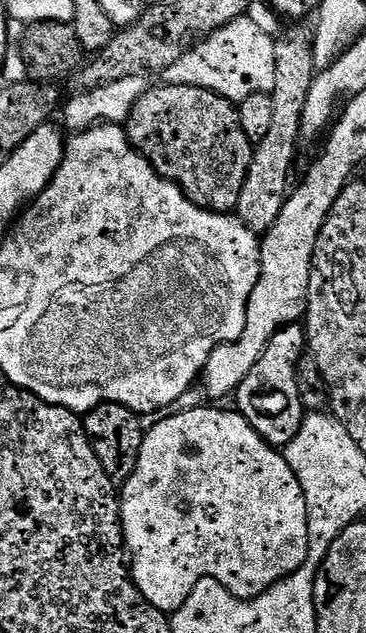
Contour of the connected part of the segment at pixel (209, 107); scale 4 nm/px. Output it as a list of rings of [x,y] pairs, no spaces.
[[[161,85],[147,88],[126,118],[124,129],[130,143],[153,164],[155,172],[161,178],[167,178],[180,186],[197,206],[214,210],[218,214],[237,211],[240,188],[244,188],[255,148],[255,143],[244,136],[244,128],[240,128],[237,105],[224,96],[199,86]]]

